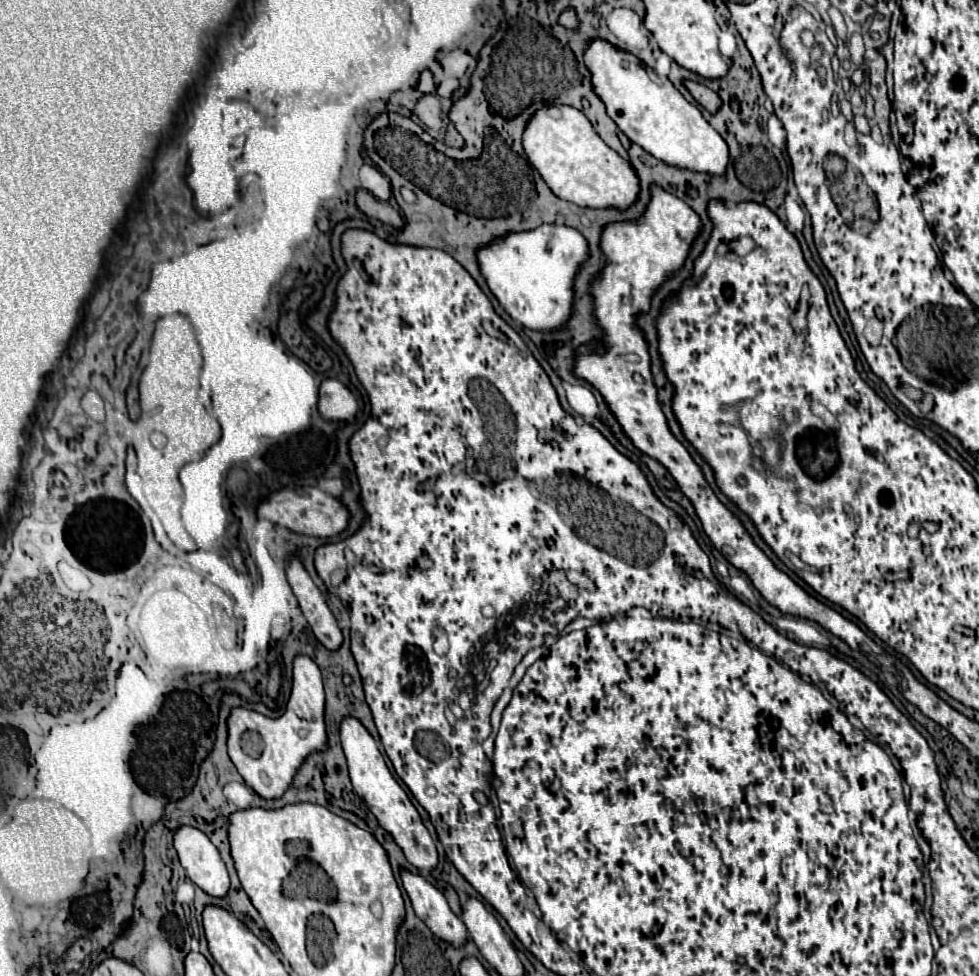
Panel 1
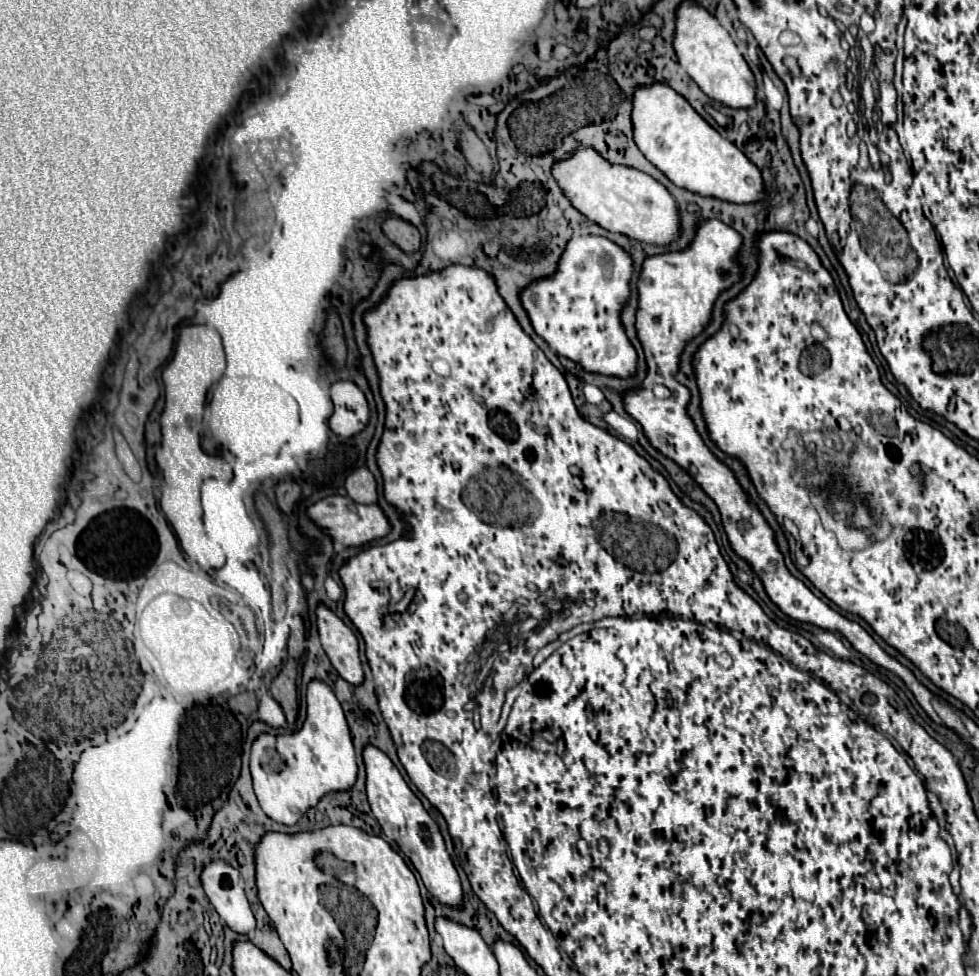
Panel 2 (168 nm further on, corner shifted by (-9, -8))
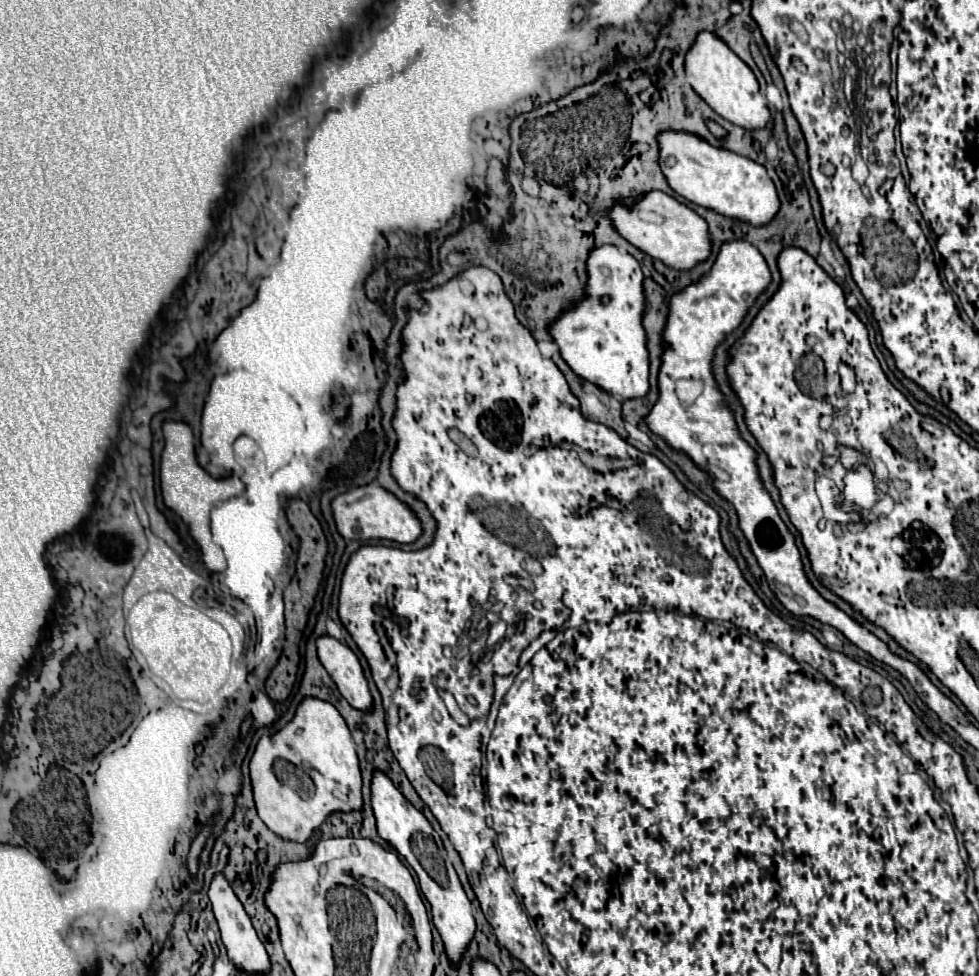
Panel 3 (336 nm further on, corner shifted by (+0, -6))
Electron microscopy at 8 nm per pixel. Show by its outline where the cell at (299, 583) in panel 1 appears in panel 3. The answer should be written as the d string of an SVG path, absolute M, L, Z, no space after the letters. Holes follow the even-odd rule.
M324 635L318 639L318 657L324 669L334 679L340 695L354 707L364 713L372 711L372 695L368 681L362 673L358 657L350 651L348 645Z

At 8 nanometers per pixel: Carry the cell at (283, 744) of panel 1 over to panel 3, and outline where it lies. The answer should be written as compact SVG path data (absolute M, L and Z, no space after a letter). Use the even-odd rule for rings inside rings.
M306 697L294 719L276 735L262 737L256 745L256 751L250 759L250 779L254 787L254 801L260 819L266 823L268 829L272 829L278 837L286 841L306 843L314 829L318 829L328 815L332 813L350 813L350 811L362 811L362 775L360 775L360 763L358 755L354 751L352 735L348 731L346 721L342 715L334 709L334 705ZM302 779L310 779L312 783L304 785Z

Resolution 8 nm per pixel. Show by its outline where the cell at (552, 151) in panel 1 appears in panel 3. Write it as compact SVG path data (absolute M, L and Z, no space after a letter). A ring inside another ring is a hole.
M660 191L646 193L638 199L638 203L632 209L616 203L610 215L612 215L614 227L626 241L630 241L640 251L662 261L664 265L672 269L690 271L698 263L708 261L712 253L712 239L708 233L708 223L696 211L692 211L690 207L672 199L666 193L660 193Z

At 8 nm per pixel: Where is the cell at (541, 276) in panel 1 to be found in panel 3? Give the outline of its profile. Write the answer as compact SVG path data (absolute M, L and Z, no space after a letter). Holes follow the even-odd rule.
M614 245L594 249L588 259L586 293L586 301L578 309L564 313L562 321L552 329L562 359L578 377L610 395L618 395L624 401L646 397L650 391L650 355L642 327L646 297L640 263ZM604 295L610 297L608 303L600 303Z

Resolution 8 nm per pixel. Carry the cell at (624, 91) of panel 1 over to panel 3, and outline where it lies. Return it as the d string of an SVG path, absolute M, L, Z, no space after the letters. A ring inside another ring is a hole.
M684 131L660 133L658 143L662 157L662 173L666 175L670 187L684 199L700 207L712 209L724 217L746 221L754 227L768 225L776 217L780 209L776 185L766 173L766 169L756 161L750 161L748 157L726 149L716 149L704 139Z

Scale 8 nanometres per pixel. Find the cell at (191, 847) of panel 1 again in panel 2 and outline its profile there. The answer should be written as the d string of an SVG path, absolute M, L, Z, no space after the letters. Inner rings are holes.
M215 859L203 867L201 885L219 917L233 931L249 933L255 929L255 917L251 913L239 877L239 871L235 871L229 863Z

